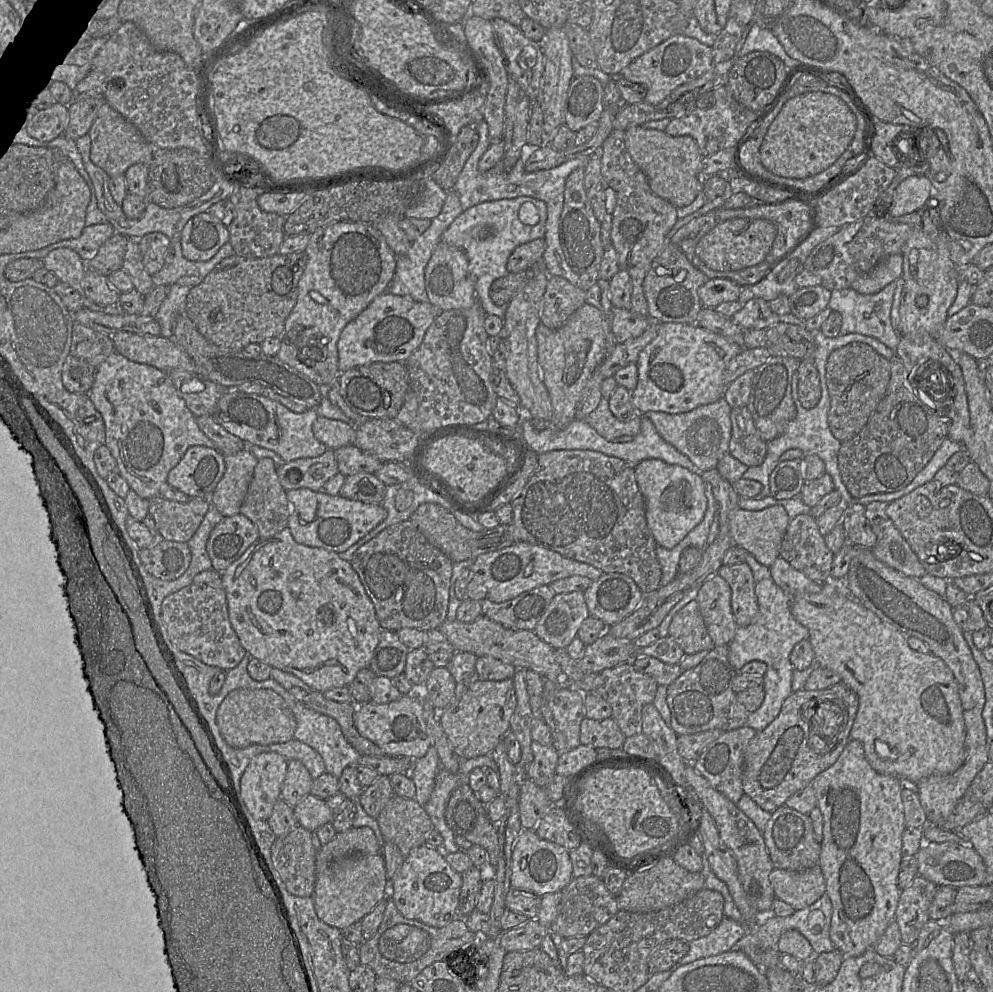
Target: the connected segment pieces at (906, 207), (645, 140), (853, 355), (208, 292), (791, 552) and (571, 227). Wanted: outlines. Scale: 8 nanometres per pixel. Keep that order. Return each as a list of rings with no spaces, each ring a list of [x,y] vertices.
[[[923,173],[904,179],[895,189],[889,216],[892,218],[920,210],[930,198],[932,183]]]
[[[640,125],[625,131],[625,144],[634,162],[646,175],[652,192],[676,208],[691,204],[703,190],[703,156],[691,136],[670,136],[665,131]]]
[[[851,342],[832,351],[826,363],[826,383],[830,396],[828,424],[840,442],[850,440],[866,425],[885,395],[890,380],[890,362],[871,346]]]
[[[305,250],[290,254],[277,253],[265,258],[234,253],[217,264],[200,284],[191,288],[186,298],[185,312],[208,341],[231,351],[242,351],[251,343],[261,344],[268,338],[280,337],[285,320],[296,304],[298,283],[306,263]]]
[[[800,514],[789,521],[780,556],[811,580],[824,582],[831,575],[834,553],[827,547],[816,520],[810,514]]]
[[[585,168],[574,170],[566,179],[563,210],[559,222],[561,247],[569,266],[578,274],[598,270],[605,247],[601,226],[596,219],[584,186]]]

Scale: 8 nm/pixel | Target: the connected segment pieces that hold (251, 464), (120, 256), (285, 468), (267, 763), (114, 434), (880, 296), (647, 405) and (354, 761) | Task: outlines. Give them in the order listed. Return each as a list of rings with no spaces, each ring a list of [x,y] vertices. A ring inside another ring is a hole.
[[[245,448],[234,455],[223,456],[225,471],[212,492],[212,505],[216,507],[223,517],[228,517],[240,513],[240,508],[248,491],[258,459]]]
[[[115,233],[87,263],[87,268],[103,276],[109,276],[122,268],[128,237]]]
[[[327,449],[321,456],[300,458],[276,468],[285,491],[308,488],[319,491],[329,479],[339,473],[334,451]]]
[[[264,752],[254,756],[243,773],[240,782],[240,798],[249,817],[267,821],[275,803],[281,798],[288,761],[276,752]]]
[[[115,351],[96,368],[95,379],[88,396],[103,417],[106,435],[105,445],[109,448],[111,454],[117,462],[117,472],[120,473],[120,475],[127,481],[131,490],[146,500],[160,497],[161,487],[164,484],[168,484],[167,476],[169,471],[178,464],[189,447],[201,445],[217,450],[215,443],[210,440],[199,428],[196,417],[187,407],[185,400],[179,396],[169,373],[154,366],[131,361]]]
[[[891,282],[874,294],[860,294],[852,288],[832,290],[829,308],[832,311],[837,311],[841,315],[841,334],[859,333],[871,336],[895,351],[899,343],[900,335],[893,328],[890,318],[895,288],[896,283]]]
[[[659,323],[658,334],[639,354],[638,382],[631,392],[632,403],[640,414],[648,411],[678,414],[724,398],[725,371],[744,346],[697,324]]]
[[[245,654],[243,659],[236,667],[226,671],[226,675],[228,675],[229,677],[234,677],[234,679],[235,677],[240,678],[237,679],[238,684],[240,680],[241,684],[249,683],[252,686],[261,686],[261,689],[270,689],[279,694],[285,700],[294,715],[296,721],[294,739],[307,744],[320,754],[324,761],[327,773],[339,779],[346,767],[359,766],[358,761],[361,755],[346,740],[342,733],[340,725],[335,719],[306,707],[303,702],[297,701],[288,690],[286,690],[282,685],[280,685],[272,678],[264,681],[254,680],[248,672],[248,664],[251,659],[255,658],[253,658],[249,654]]]

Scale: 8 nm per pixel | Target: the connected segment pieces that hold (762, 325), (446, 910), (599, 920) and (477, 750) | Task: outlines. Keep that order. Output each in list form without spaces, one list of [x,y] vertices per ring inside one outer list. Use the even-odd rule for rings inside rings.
[[[761,298],[749,300],[731,319],[742,329],[766,330],[780,323],[779,315],[772,312],[768,302]]]
[[[423,844],[421,846],[413,848],[408,854],[408,856],[404,858],[404,861],[401,867],[398,869],[395,876],[390,882],[390,886],[388,890],[388,897],[386,898],[391,898],[393,900],[397,910],[403,917],[410,919],[410,920],[419,921],[431,927],[441,928],[441,927],[448,925],[453,920],[459,918],[458,917],[458,899],[459,899],[460,889],[461,889],[461,875],[455,872],[452,869],[452,867],[448,864],[448,862],[444,858],[443,852],[440,851],[440,849],[436,847],[430,847],[426,844]]]
[[[590,875],[573,878],[561,891],[561,901],[558,913],[551,928],[555,933],[565,938],[587,937],[595,929],[605,924],[618,911],[617,899],[608,891],[602,878]]]
[[[476,679],[459,701],[438,710],[441,726],[460,759],[471,759],[492,752],[501,738],[510,731],[510,720],[516,708],[513,680]]]

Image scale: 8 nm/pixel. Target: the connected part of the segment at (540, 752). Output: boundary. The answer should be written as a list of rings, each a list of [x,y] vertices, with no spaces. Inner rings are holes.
[[[532,741],[533,760],[527,770],[527,778],[544,788],[556,775],[558,753],[553,746],[543,746]]]

